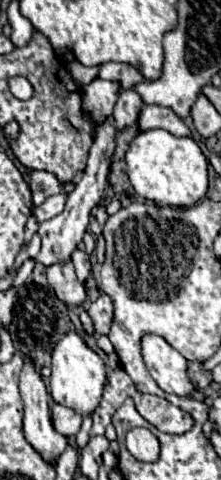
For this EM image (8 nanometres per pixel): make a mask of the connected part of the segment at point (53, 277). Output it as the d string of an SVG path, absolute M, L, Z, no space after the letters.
M68 261L66 265L52 265L46 271L48 281L56 293L56 297L66 303L68 307L78 307L84 305L86 301L86 289L82 283L78 283L72 261Z

